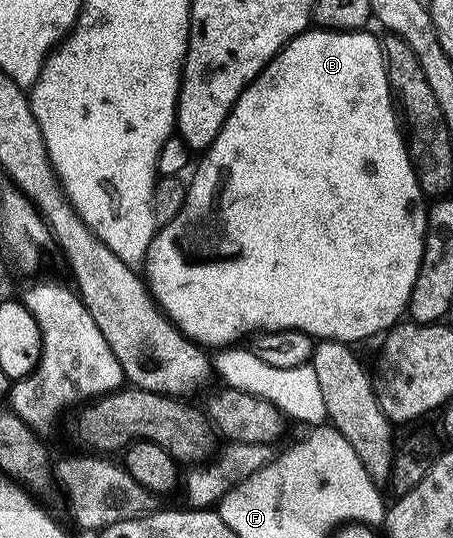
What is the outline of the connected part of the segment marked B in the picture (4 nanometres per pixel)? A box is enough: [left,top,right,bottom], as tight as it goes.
[144,29,428,349]

